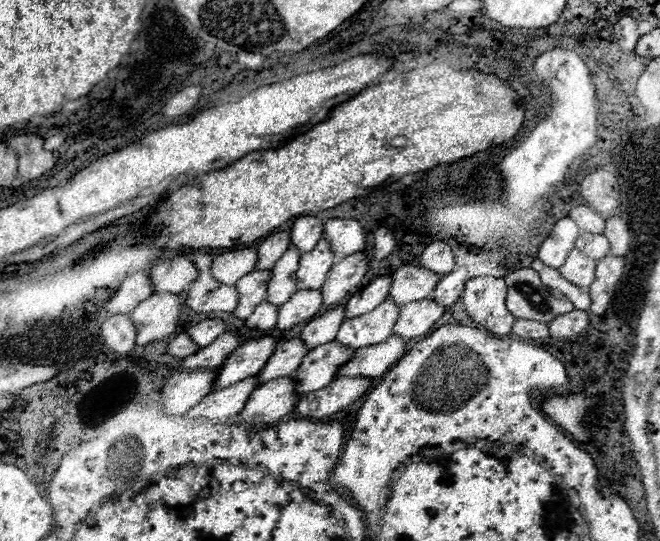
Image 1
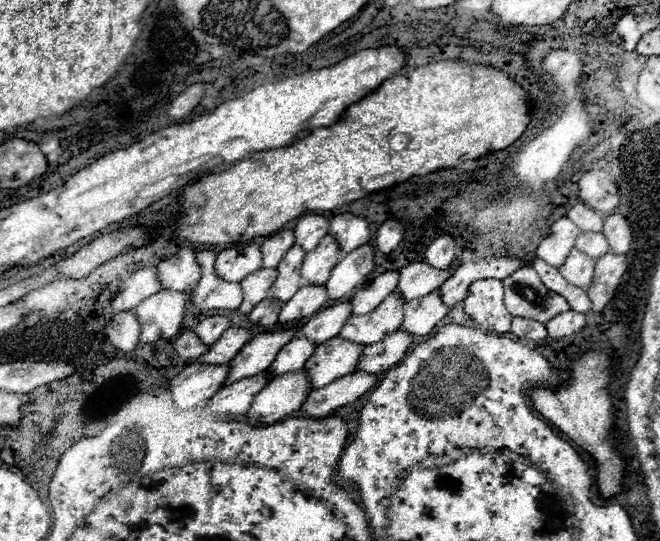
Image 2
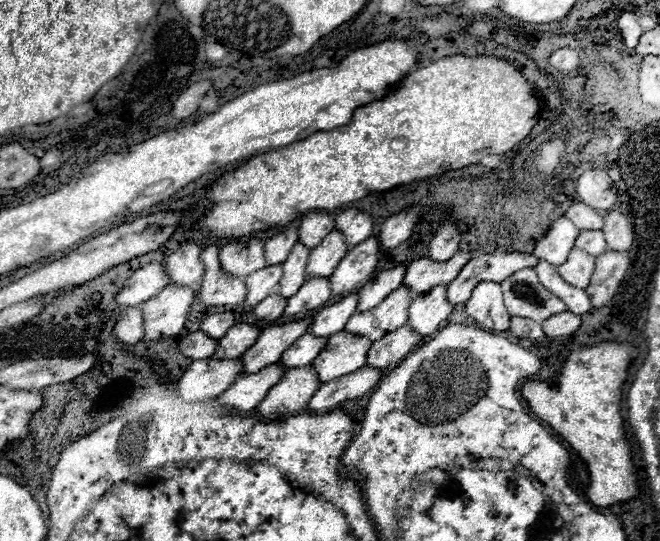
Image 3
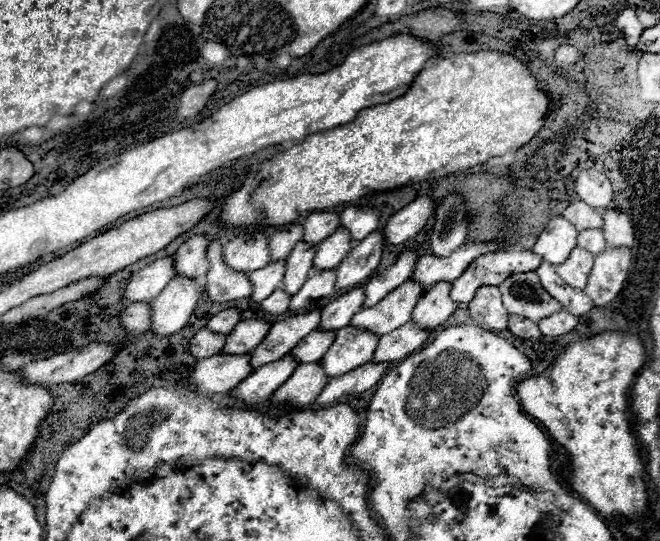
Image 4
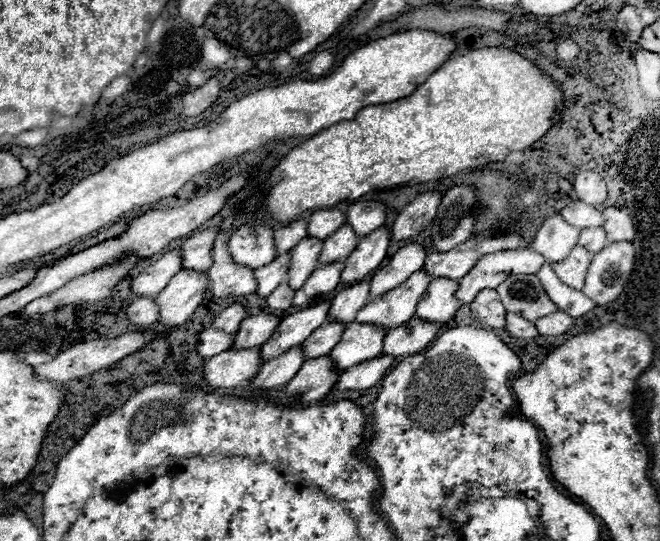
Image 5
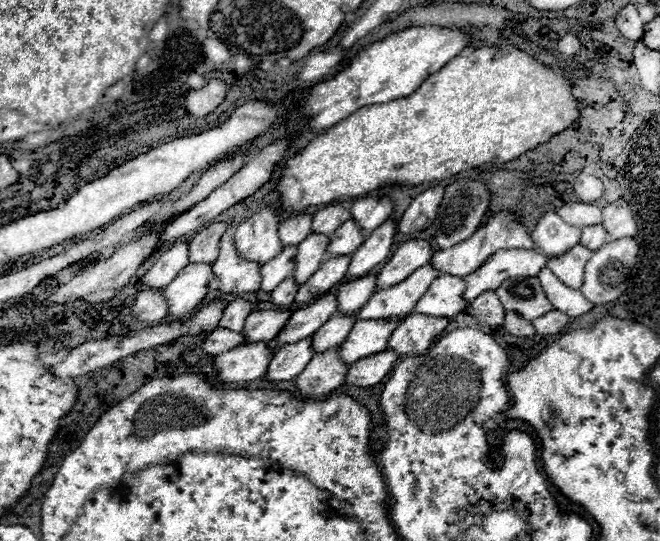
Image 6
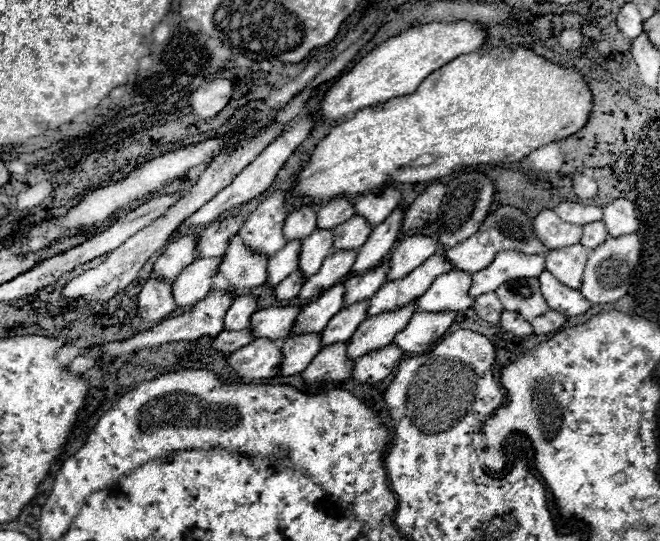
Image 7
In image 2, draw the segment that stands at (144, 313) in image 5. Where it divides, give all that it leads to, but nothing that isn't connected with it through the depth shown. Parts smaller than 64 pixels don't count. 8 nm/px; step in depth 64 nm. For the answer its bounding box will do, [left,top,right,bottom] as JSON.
[106,310,140,352]

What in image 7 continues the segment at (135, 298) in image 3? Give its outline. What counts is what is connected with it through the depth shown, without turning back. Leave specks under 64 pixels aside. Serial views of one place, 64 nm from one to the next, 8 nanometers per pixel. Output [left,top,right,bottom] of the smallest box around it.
[154,234,198,278]

